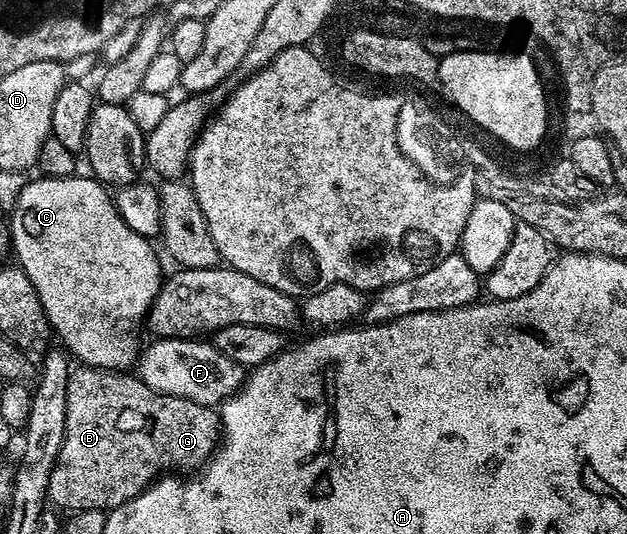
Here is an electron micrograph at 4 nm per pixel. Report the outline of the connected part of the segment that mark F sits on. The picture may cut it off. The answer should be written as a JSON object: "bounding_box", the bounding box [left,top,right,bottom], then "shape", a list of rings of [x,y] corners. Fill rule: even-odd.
{"bounding_box":[138,336,244,408],"shape":[[[183,336],[180,338],[155,339],[151,343],[147,349],[146,347],[143,349],[139,357],[138,369],[140,368],[140,370],[138,370],[138,376],[154,391],[183,397],[192,400],[194,403],[214,408],[234,394],[244,381],[244,368],[224,356],[211,341]]]}

